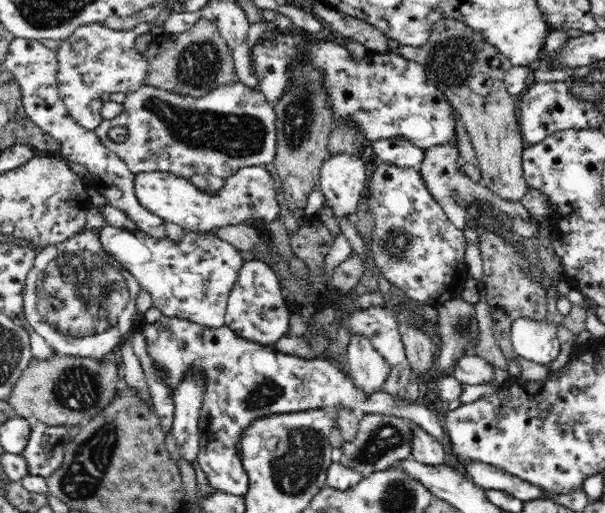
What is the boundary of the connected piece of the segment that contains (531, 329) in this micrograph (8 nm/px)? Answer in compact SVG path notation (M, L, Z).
M520 318L511 327L511 342L518 356L547 369L547 364L560 353L556 323Z

